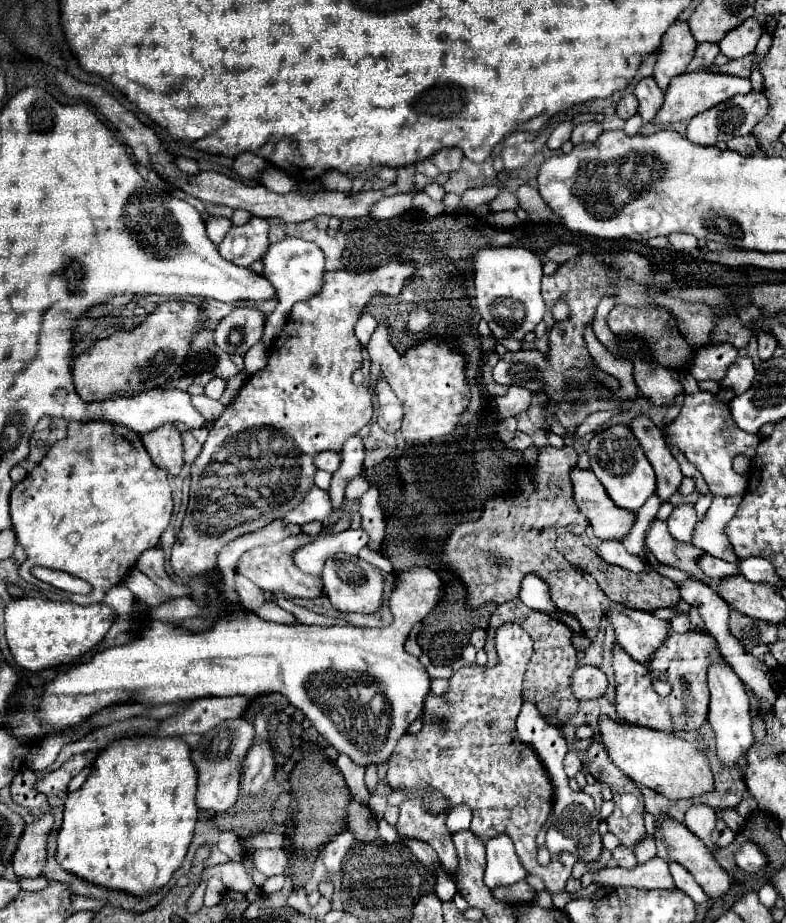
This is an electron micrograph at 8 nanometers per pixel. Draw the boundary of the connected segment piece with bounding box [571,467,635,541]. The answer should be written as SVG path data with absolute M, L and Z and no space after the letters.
M575 467L571 471L571 481L575 487L575 503L579 505L579 511L589 519L595 537L601 541L623 541L631 533L635 513L619 509L593 471Z

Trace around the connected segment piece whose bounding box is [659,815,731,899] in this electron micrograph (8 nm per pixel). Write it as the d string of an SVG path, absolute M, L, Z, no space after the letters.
M667 815L661 817L659 825L663 831L669 859L689 869L689 873L695 877L695 881L711 899L727 895L727 891L731 889L731 877L713 859L713 855L701 843L701 839L695 837L683 823L673 821Z

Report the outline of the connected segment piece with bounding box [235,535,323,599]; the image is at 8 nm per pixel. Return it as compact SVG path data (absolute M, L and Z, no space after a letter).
M299 535L299 537L291 537L291 539L285 539L281 543L275 543L275 545L261 545L261 547L255 547L251 551L247 551L241 561L239 561L239 567L235 567L235 571L241 571L241 575L245 575L247 579L251 579L257 587L261 587L263 591L275 591L275 593L289 593L289 595L295 595L295 597L305 597L305 599L313 599L313 597L319 597L323 593L323 579L321 575L307 575L303 573L301 569L295 567L293 563L293 553L311 543L313 537L309 535Z

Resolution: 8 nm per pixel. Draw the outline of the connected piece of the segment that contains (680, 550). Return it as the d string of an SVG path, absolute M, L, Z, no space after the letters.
M655 521L647 533L647 545L653 551L653 555L657 557L659 563L687 571L689 575L693 575L695 579L707 583L709 587L715 585L715 581L711 577L707 577L701 569L699 569L699 557L703 557L703 549L695 547L695 545L681 545L679 541L675 541L669 533L667 533L667 525L665 521Z

